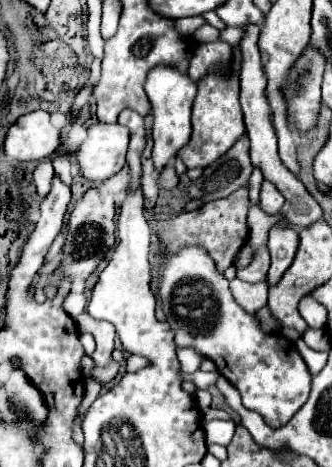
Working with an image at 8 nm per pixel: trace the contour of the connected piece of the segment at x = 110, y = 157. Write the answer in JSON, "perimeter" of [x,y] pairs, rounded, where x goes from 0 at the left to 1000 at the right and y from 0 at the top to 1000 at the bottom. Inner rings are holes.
{"perimeter":[[[286,263],[262,281],[262,298],[226,328],[244,375],[268,388],[328,383],[377,353],[389,281],[358,263]]]}

